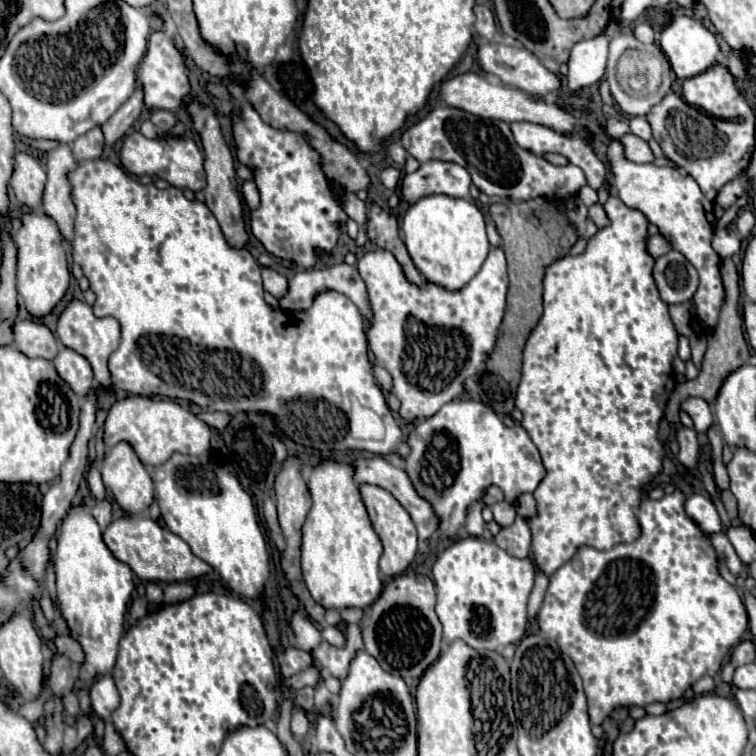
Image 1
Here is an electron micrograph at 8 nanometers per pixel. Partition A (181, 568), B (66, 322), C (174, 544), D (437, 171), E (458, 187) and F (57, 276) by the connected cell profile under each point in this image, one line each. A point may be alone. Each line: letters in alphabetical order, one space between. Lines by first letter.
A C
B
D E
F

